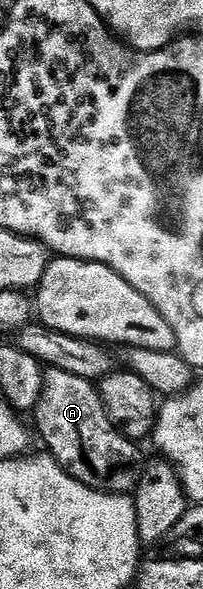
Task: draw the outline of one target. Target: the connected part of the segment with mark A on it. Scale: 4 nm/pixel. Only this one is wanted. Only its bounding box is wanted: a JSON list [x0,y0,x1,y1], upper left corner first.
[33,368,139,495]

